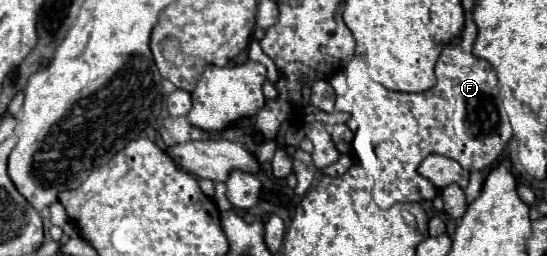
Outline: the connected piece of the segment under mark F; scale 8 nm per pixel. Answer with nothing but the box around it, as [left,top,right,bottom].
[340,16,513,208]

